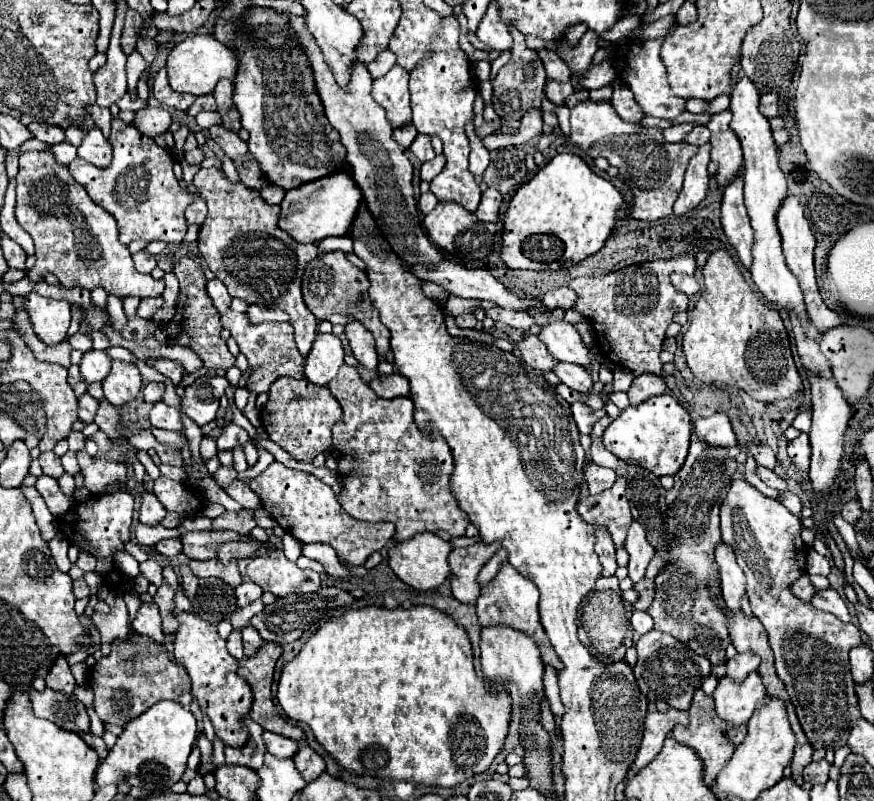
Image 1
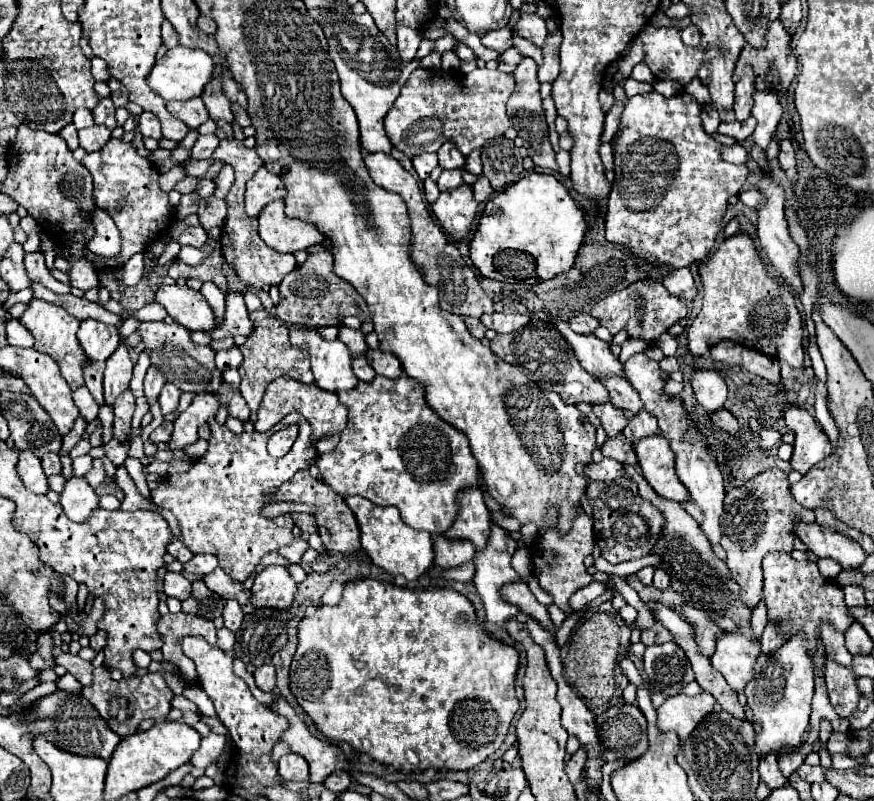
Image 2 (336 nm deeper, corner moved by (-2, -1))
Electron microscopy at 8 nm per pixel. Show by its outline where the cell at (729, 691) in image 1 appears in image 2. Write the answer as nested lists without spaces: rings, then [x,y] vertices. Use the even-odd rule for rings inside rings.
[[[739,630],[717,634],[717,650],[711,656],[711,664],[735,692],[743,692],[745,684],[753,678],[753,664],[761,652],[759,646],[757,638],[747,638]]]

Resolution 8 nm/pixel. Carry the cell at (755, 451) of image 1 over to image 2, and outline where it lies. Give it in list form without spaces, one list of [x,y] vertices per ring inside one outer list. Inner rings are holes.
[[[717,410],[715,414],[709,414],[711,416],[711,420],[713,420],[713,424],[715,426],[719,426],[721,430],[725,430],[725,432],[729,432],[731,436],[739,436],[739,424],[737,424],[737,418],[729,412],[729,410]]]

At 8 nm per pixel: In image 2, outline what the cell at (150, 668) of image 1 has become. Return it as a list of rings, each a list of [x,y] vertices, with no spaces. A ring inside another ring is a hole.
[[[95,668],[93,672],[93,684],[81,690],[83,696],[99,710],[101,718],[109,724],[109,728],[113,732],[117,732],[121,738],[131,736],[137,732],[141,720],[145,718],[153,718],[157,722],[165,720],[167,712],[171,710],[171,690],[167,688],[165,680],[161,674],[145,674],[145,676],[131,676],[131,678],[123,678],[121,682],[115,682],[107,670]]]

